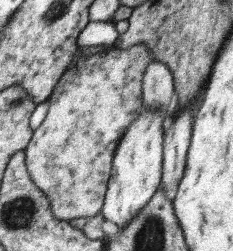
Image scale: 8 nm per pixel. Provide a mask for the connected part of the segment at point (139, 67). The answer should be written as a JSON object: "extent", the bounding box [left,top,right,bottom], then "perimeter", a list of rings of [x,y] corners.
{"extent":[24,44,154,220],"perimeter":[[[136,44],[126,49],[112,46],[109,50],[84,58],[80,57],[80,49],[76,49],[72,57],[73,62],[63,71],[47,100],[49,107],[44,124],[33,130],[32,138],[24,150],[30,179],[49,200],[51,214],[55,220],[90,220],[101,214],[118,140],[126,132],[126,126],[134,122],[134,116],[138,116],[138,112],[144,109],[142,79],[152,59],[154,58],[148,52],[146,44]]]}

